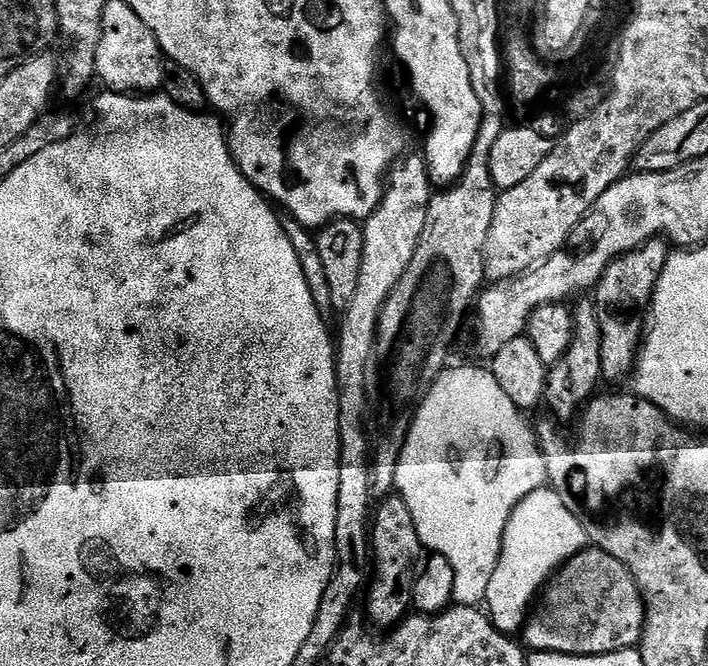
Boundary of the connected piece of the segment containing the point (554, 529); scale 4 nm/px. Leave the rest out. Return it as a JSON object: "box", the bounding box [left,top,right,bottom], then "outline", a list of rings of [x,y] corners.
{"box":[484,486,588,634],"outline":[[[538,486],[526,494],[526,498],[522,498],[510,514],[498,566],[494,566],[490,586],[486,586],[484,604],[493,626],[505,634],[519,633],[538,593],[552,579],[553,572],[571,556],[581,552],[588,543],[587,530],[555,490]]]}

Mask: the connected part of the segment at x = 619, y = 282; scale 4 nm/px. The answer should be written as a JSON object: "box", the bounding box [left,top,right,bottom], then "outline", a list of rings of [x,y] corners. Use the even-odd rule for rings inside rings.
{"box":[594,240,670,381],"outline":[[[647,240],[645,244],[622,254],[617,260],[611,260],[602,278],[596,283],[594,303],[602,338],[602,377],[605,381],[629,379],[636,353],[642,343],[642,333],[646,328],[646,313],[669,255],[670,245],[667,240]]]}

